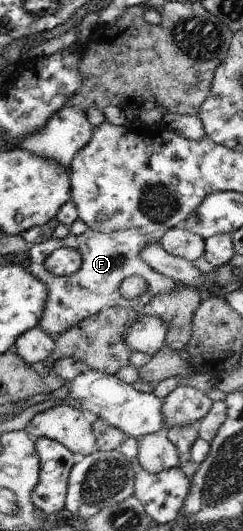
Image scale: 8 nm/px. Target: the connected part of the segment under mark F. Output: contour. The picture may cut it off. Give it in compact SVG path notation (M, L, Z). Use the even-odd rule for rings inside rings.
M89 229L79 236L70 234L65 239L50 238L46 242L31 245L29 250L31 263L28 270L37 276L49 290L48 302L39 326L45 330L46 334L57 340L69 328L100 313L102 309L120 307L142 311L152 305L152 300L156 296L168 295L179 286L182 288L182 284L178 284L166 275L161 275L142 260L140 254L148 248L150 243L156 243L158 240L159 235L146 235L138 229L111 233ZM60 247L68 247L81 252L81 268L74 274L59 277L46 268L46 257ZM134 275L142 276L146 280L148 291L140 298L124 300L118 292L118 287L124 278Z

